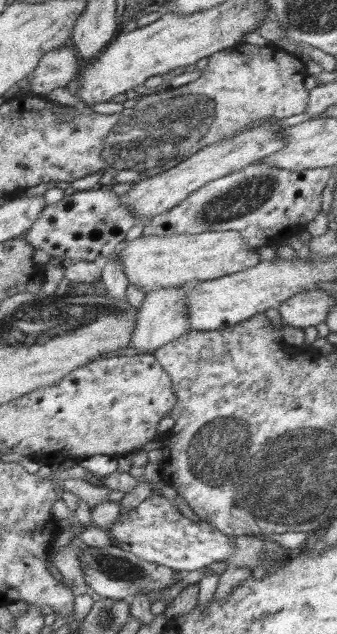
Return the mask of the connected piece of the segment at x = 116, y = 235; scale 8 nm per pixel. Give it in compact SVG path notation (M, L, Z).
M95 187L71 195L64 194L56 203L46 205L41 216L21 238L35 250L45 250L50 256L93 262L102 256L113 256L127 240L125 236L134 224L134 214L120 201L120 195L109 188Z

